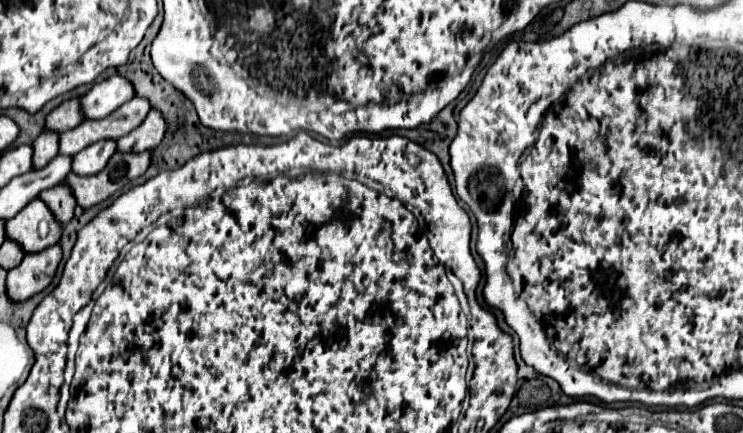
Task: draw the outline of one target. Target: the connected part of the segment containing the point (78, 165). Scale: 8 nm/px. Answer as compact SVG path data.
M104 139L104 141L98 141L98 143L86 147L86 151L80 151L78 155L74 155L72 173L76 173L76 175L100 173L106 167L110 155L114 155L114 151L116 151L114 139Z

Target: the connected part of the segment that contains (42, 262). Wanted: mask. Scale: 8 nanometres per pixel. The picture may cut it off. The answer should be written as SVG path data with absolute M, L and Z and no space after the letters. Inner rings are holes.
M54 245L38 253L26 253L22 263L8 271L8 295L14 301L24 301L46 289L62 259L62 247Z

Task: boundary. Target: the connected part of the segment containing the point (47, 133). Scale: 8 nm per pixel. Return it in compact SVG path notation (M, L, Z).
M44 129L38 139L32 143L34 147L34 169L44 167L50 159L54 159L58 155L58 141L60 141L60 133Z

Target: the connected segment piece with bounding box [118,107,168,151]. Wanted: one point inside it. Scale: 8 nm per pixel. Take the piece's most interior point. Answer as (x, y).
(150, 132)

